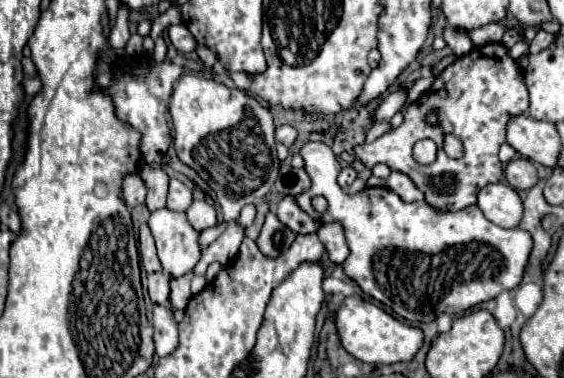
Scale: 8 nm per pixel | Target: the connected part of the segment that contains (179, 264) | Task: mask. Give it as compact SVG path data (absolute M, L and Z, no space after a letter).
M172 209L152 211L148 225L152 229L162 271L170 277L182 277L200 261L198 233L192 229L184 213Z

